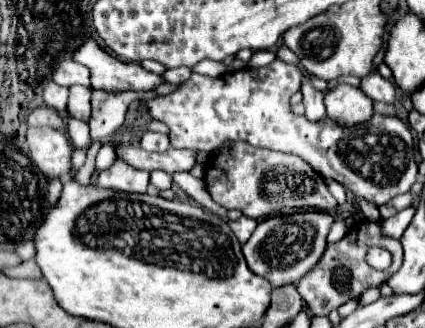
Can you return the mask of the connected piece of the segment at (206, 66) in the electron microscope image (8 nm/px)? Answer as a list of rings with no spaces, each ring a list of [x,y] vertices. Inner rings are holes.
[[[200,61],[196,67],[192,67],[196,73],[200,75],[208,75],[208,77],[220,77],[228,71],[228,67],[222,61]]]

